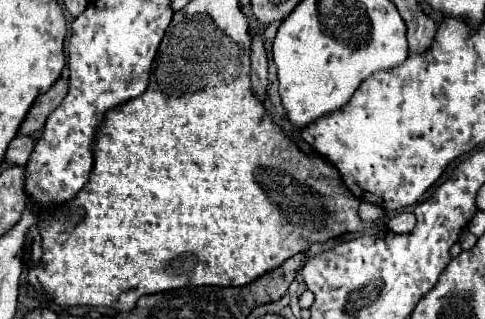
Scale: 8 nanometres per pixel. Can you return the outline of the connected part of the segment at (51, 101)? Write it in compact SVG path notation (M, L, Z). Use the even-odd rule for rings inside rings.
M58 79L58 81L52 85L50 91L38 95L36 101L34 101L34 105L30 107L26 119L22 121L18 133L30 137L30 135L34 135L38 129L42 129L44 123L46 123L46 119L48 119L48 115L60 105L60 101L64 99L66 93L68 93L68 81L66 81L66 79Z

